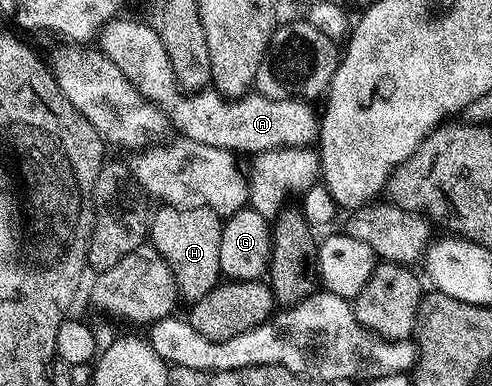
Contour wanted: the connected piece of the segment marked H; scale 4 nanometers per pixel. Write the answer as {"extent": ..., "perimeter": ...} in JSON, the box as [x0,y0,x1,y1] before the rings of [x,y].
{"extent":[150,204,222,299],"perimeter":[[[203,204],[185,210],[166,205],[161,205],[159,209],[150,218],[150,244],[166,260],[176,282],[177,295],[181,299],[198,299],[213,290],[222,278],[218,264],[221,215]]]}

